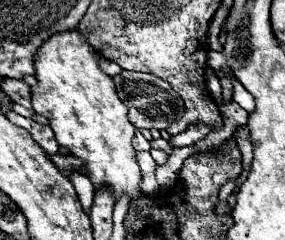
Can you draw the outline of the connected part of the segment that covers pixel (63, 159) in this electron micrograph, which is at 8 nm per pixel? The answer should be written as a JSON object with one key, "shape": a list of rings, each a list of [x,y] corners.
{"shape":[[[56,153],[56,155],[50,155],[50,159],[52,159],[52,161],[54,161],[66,175],[68,175],[68,171],[72,171],[72,169],[84,173],[84,169],[82,169],[82,161],[76,159],[76,157],[72,157],[72,155],[60,155],[60,153]]]}

